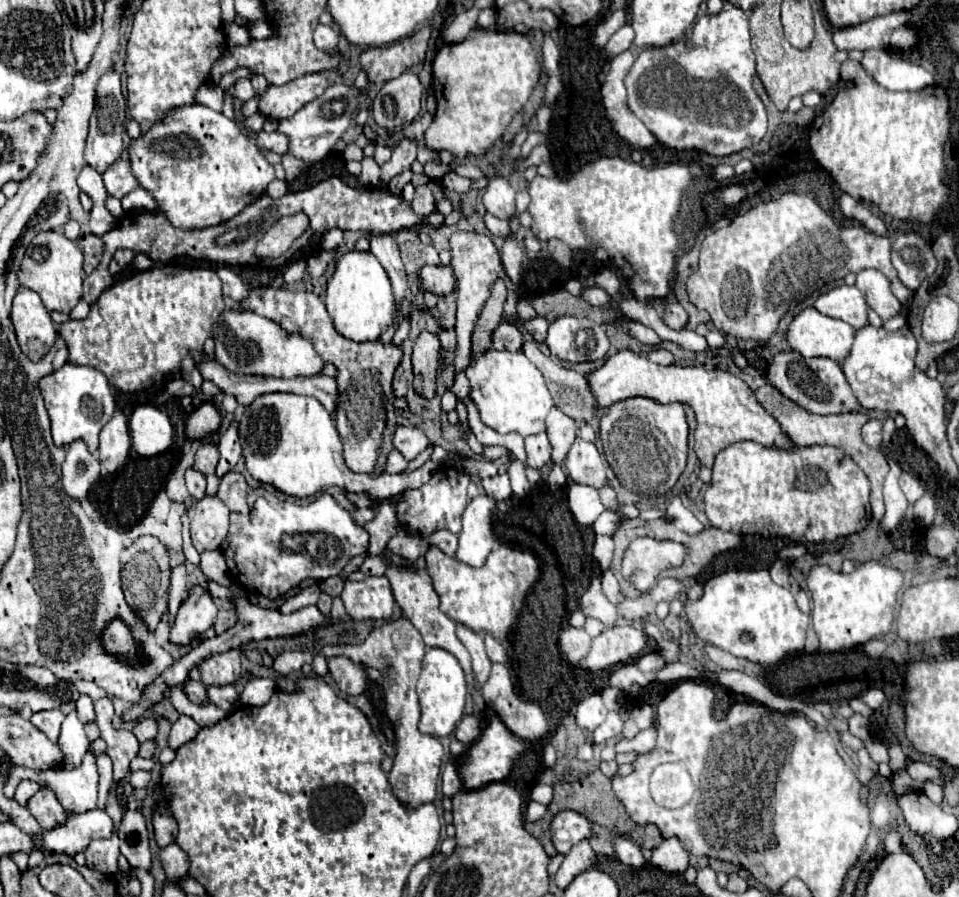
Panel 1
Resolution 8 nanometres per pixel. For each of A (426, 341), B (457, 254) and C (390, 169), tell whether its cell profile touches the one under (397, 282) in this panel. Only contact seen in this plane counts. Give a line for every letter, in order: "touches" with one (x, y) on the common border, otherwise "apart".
A: apart
B: apart
C: apart

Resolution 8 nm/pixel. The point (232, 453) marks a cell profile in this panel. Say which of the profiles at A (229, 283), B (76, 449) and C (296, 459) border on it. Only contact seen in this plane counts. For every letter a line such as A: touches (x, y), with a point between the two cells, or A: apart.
A: apart
B: apart
C: touches (238, 438)

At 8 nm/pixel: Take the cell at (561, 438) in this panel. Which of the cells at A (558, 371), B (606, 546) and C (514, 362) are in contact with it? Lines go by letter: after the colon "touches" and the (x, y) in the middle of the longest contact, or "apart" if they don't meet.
A: touches (566, 414)
B: apart
C: touches (545, 417)

